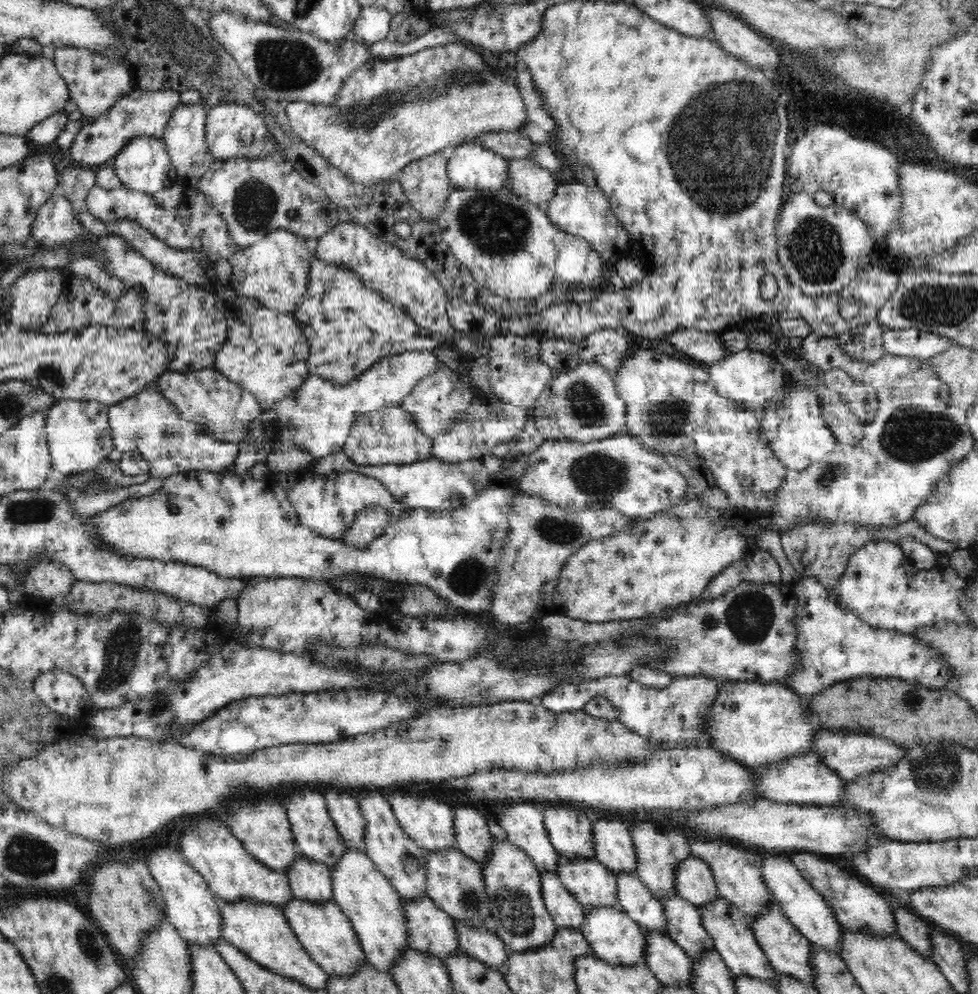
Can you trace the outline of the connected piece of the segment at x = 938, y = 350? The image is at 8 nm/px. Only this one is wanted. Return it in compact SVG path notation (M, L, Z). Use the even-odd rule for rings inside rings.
M919 328L885 329L883 334L885 352L892 356L902 355L929 360L945 352L950 345L945 337Z

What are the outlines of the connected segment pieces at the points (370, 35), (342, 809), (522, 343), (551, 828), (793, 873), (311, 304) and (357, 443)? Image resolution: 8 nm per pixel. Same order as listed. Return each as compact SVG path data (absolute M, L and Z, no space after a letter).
M364 8L356 20L353 32L362 38L364 45L386 39L390 30L391 18L392 15L384 9Z
M330 787L323 795L329 815L334 820L344 843L348 848L358 848L365 853L366 821L364 821L358 801L348 793L340 792L339 789L333 790L333 788L330 790Z
M498 334L490 346L490 388L495 398L518 407L534 407L540 394L553 380L549 368L540 355L541 343L538 338Z
M540 804L544 826L556 853L574 858L595 858L592 818L588 811L565 805Z
M761 853L761 855L764 858L762 878L781 911L812 945L835 952L837 956L840 956L839 944L843 935L841 934L842 926L835 918L834 909L824 901L822 895L810 887L810 883L806 883L806 879L794 867L794 863L789 860L787 855L766 853Z
M316 238L308 240L312 255L310 280L298 310L293 313L310 345L309 376L322 377L332 385L346 385L387 357L409 351L433 351L446 346L442 335L418 326L404 306L384 300L350 268L318 259L315 256L317 242Z
M382 407L358 416L345 440L343 451L350 460L362 466L404 465L430 459L432 443L432 438L419 430L414 417L401 407Z

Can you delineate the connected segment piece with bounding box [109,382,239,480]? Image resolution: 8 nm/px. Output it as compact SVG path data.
M158 382L136 396L109 408L113 448L121 453L136 451L149 466L150 478L166 479L180 472L209 470L220 473L234 465L239 443L223 443L206 436L199 424L184 421L176 407L158 389Z

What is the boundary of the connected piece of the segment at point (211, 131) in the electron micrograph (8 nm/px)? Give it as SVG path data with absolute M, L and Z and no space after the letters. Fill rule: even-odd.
M222 103L207 111L205 137L210 154L215 159L242 157L246 160L262 160L270 153L280 152L264 119L250 107L238 103Z

